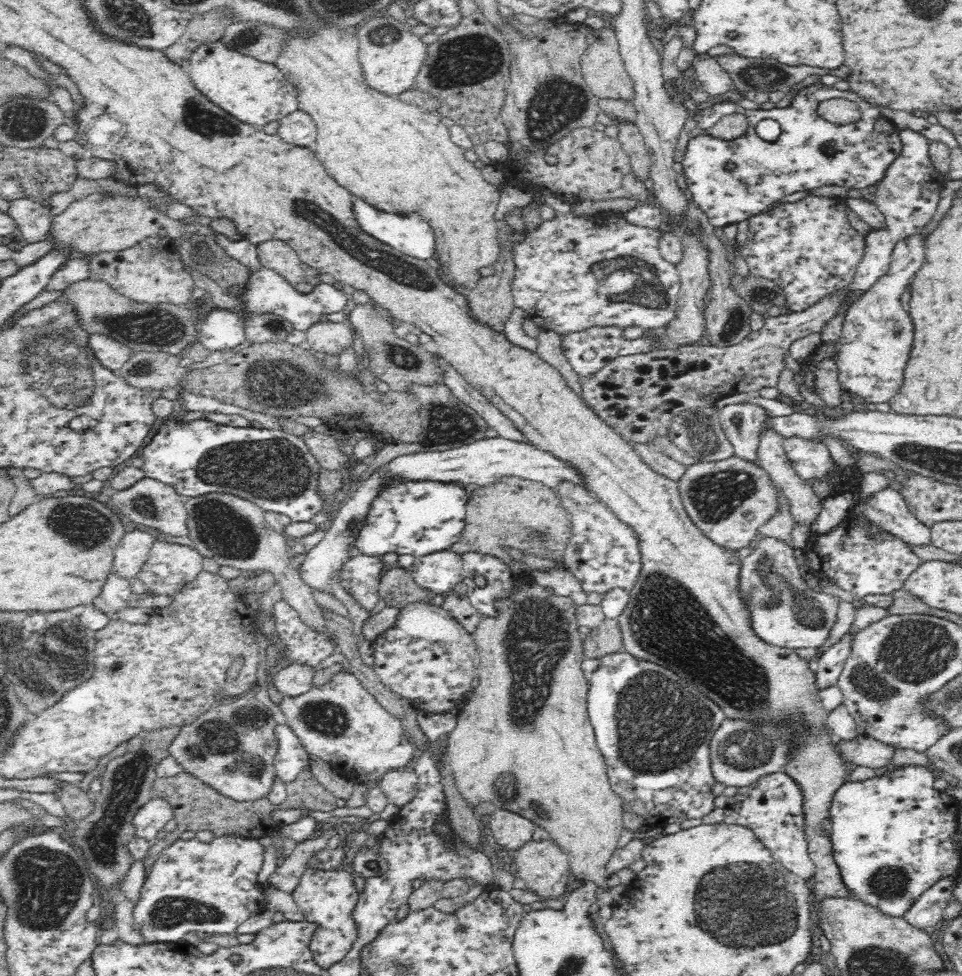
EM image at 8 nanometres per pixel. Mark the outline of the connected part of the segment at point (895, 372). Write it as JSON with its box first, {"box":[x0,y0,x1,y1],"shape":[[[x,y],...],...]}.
{"box":[837,235,922,407],"shape":[[[922,235],[898,242],[888,274],[847,310],[841,344],[837,348],[839,381],[844,391],[864,398],[872,407],[889,402],[904,384],[905,368],[910,358],[908,352],[912,350],[914,340],[914,324],[901,296],[908,290],[922,262]]]}

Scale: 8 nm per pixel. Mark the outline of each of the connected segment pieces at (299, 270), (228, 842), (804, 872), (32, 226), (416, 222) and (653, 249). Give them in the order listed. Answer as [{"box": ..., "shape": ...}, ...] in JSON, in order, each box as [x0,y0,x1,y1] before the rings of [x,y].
[{"box":[257,240,320,287],"shape":[[[270,240],[257,246],[260,265],[280,274],[291,285],[309,282],[314,287],[320,284],[316,276],[307,277],[302,261],[294,248],[280,240]]]},{"box":[133,836,269,943],"shape":[[[221,836],[209,843],[199,839],[181,840],[166,846],[148,869],[139,899],[133,904],[135,925],[148,943],[176,943],[188,932],[206,932],[215,937],[233,936],[236,928],[250,915],[266,910],[264,890],[269,885],[258,882],[258,873],[264,862],[265,847],[256,839]]]},{"box":[724,772,816,880],"shape":[[[784,772],[767,774],[750,786],[742,787],[735,796],[728,799],[724,808],[726,810],[724,822],[750,827],[764,846],[770,849],[774,860],[779,862],[785,872],[805,880],[814,876],[816,868],[807,849],[804,834],[805,819],[801,804],[800,788],[794,784],[794,779]]]},{"box":[7,197,54,244],"shape":[[[26,197],[9,201],[7,212],[18,223],[22,244],[36,244],[48,238],[54,218],[49,207]]]},{"box":[354,198,437,261],"shape":[[[354,198],[354,217],[358,220],[358,225],[362,231],[380,240],[380,242],[422,261],[430,260],[430,258],[437,260],[434,232],[420,214],[412,212],[412,214],[404,216],[400,212],[382,211],[358,198]]]},{"box":[511,196,679,336],"shape":[[[548,196],[542,200],[554,210],[556,218],[543,221],[534,231],[527,232],[524,242],[513,250],[517,270],[511,291],[515,307],[524,310],[525,318],[536,320],[544,330],[562,336],[590,327],[662,328],[676,316],[679,273],[677,266],[661,258],[662,232],[659,228],[630,223],[626,214],[616,211],[578,216],[575,206],[562,198]]]}]

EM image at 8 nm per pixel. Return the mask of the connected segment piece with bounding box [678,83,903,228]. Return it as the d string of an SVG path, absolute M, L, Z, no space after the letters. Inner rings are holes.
M814 83L799 90L787 107L774 107L768 110L747 110L731 101L721 100L719 103L714 103L706 109L698 111L694 119L699 128L706 130L706 128L714 126L726 114L734 114L734 112L742 112L747 118L748 130L740 138L722 140L710 136L710 134L701 133L689 140L683 159L678 166L679 172L684 174L682 181L685 181L685 186L692 193L694 203L708 215L710 224L714 227L723 228L733 223L739 224L747 221L750 217L770 209L774 202L795 192L808 191L828 184L845 186L847 189L856 188L856 190L862 190L862 188L874 186L874 184L877 186L885 177L888 167L902 154L903 144L899 129L895 124L885 117L878 110L878 107L869 103L860 95L852 91L840 90L834 86ZM833 98L843 98L858 104L861 112L860 120L840 125L822 118L817 113L819 102ZM766 119L775 120L781 126L780 136L772 142L762 140L755 130L756 124ZM729 162L732 162L734 167L726 169Z

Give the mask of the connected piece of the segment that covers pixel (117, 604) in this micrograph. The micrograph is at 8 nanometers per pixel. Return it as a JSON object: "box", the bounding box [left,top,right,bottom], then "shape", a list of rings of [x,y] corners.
{"box":[99,573,132,619],"shape":[[[110,573],[105,580],[104,586],[99,594],[100,602],[104,604],[102,613],[108,616],[108,619],[118,619],[116,612],[128,608],[132,589],[128,579],[122,578],[116,573]]]}

